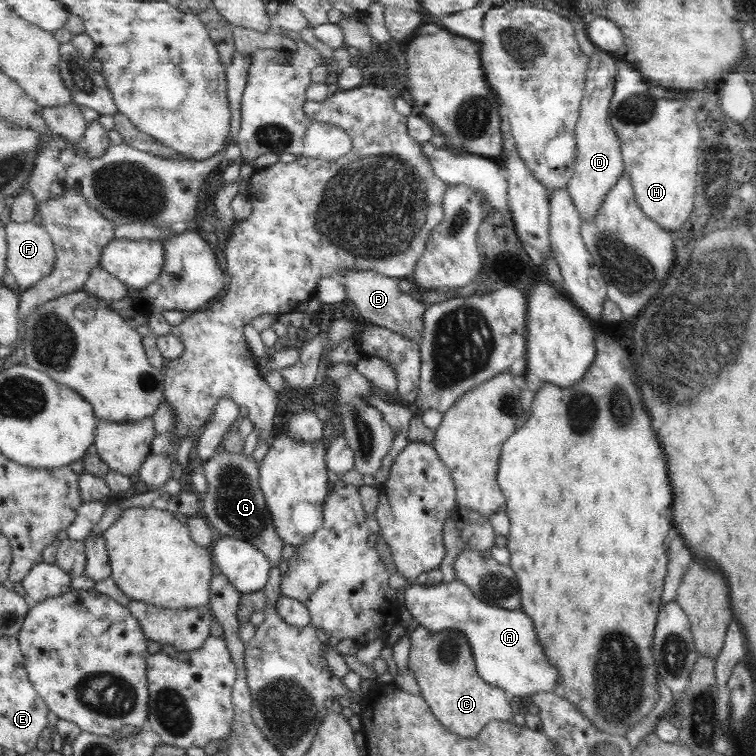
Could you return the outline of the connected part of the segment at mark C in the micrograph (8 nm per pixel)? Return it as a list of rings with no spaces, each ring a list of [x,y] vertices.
[[[418,625],[410,635],[410,642],[411,648],[408,661],[410,674],[418,680],[423,698],[429,703],[433,714],[436,714],[436,717],[449,730],[463,738],[473,738],[480,733],[480,730],[489,721],[499,720],[505,722],[511,719],[511,712],[509,712],[511,708],[509,708],[509,704],[505,700],[504,690],[497,686],[491,686],[477,673],[471,646],[464,634],[461,634],[458,630],[449,629],[443,630],[441,633],[435,633],[425,629],[424,626]]]

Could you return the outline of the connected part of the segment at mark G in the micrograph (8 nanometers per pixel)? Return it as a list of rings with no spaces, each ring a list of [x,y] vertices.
[[[220,449],[213,458],[203,464],[203,470],[208,482],[208,490],[201,497],[200,515],[204,516],[211,526],[221,533],[221,536],[227,535],[253,543],[262,553],[265,553],[273,566],[279,566],[285,543],[284,539],[280,537],[279,530],[276,529],[275,518],[272,517],[272,511],[269,510],[265,492],[261,489],[260,463],[257,463],[251,455],[247,457],[242,452],[228,452],[228,450]]]

